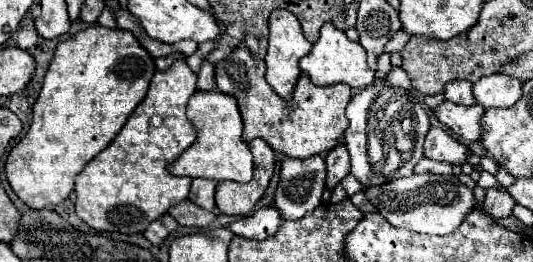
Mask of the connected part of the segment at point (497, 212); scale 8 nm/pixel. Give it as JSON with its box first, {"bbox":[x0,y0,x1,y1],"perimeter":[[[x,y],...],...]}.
{"bbox":[482,187,514,217],"perimeter":[[[504,187],[486,189],[486,199],[484,199],[482,211],[486,211],[492,217],[508,217],[512,213],[512,207],[514,207],[512,195]]]}

